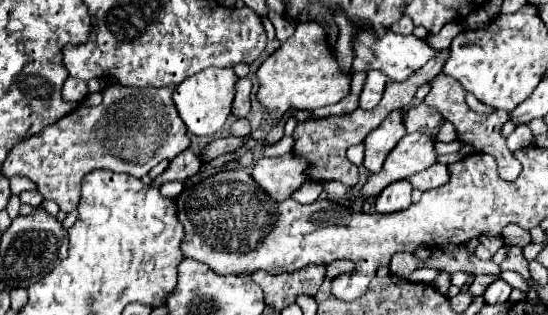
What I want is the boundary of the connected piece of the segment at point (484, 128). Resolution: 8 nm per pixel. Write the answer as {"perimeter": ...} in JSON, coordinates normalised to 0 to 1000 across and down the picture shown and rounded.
{"perimeter":[[[808,229],[797,235],[783,260],[783,273],[786,273],[786,286],[776,305],[776,330],[786,337],[786,343],[794,343],[812,381],[827,387],[830,406],[838,413],[838,438],[849,444],[849,451],[856,451],[856,457],[863,457],[863,470],[870,483],[889,483],[889,489],[903,495],[907,502],[907,527],[911,527],[911,559],[918,571],[940,571],[947,559],[947,546],[951,546],[951,521],[947,521],[943,502],[936,502],[936,489],[929,483],[929,470],[922,457],[922,438],[914,432],[914,406],[929,381],[929,362],[914,356],[914,349],[903,349],[892,368],[874,368],[874,362],[859,356],[852,343],[852,330],[849,330],[849,279],[827,241],[819,241],[819,235],[808,235]]]}

